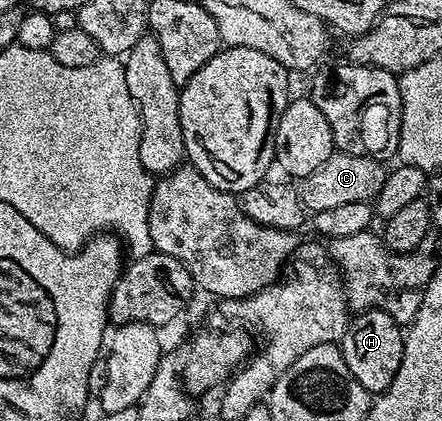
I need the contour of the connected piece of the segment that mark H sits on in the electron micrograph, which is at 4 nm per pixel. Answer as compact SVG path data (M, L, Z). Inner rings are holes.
M363 310L352 315L339 345L343 360L347 360L347 368L351 368L351 376L367 388L369 395L376 396L388 388L391 380L395 380L395 372L399 372L399 364L403 360L404 343L402 323L382 310Z

